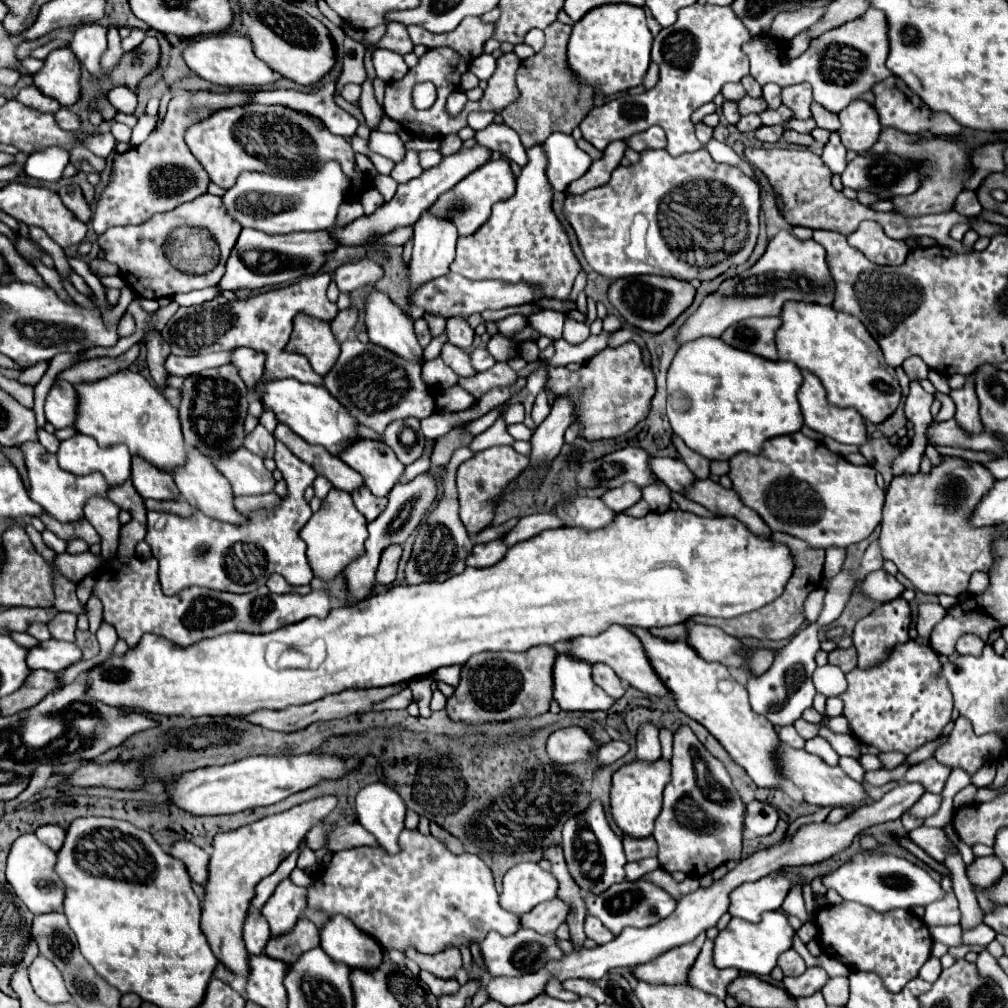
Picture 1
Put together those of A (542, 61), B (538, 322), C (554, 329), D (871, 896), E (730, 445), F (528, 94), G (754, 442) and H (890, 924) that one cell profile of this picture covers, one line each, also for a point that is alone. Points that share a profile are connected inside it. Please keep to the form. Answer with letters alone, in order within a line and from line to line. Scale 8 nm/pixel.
A F
B C
D
E G
H

